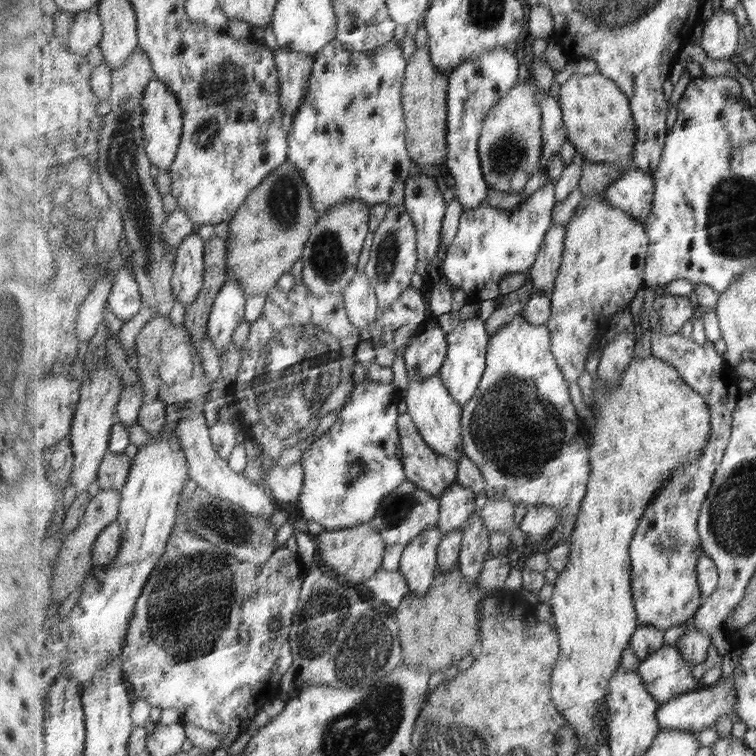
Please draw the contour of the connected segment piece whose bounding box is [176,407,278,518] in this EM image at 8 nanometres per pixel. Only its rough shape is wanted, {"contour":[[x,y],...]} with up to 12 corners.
{"contour":[[185,407],[176,435],[198,488],[269,517],[269,489],[233,472],[201,409]]}

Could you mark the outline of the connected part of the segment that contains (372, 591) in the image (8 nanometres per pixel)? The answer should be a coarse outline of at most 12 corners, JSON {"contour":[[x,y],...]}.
{"contour":[[379,569],[362,588],[395,610],[411,593],[400,570]]}

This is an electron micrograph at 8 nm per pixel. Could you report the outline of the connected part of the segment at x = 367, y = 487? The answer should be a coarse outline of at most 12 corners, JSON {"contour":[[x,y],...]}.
{"contour":[[364,379],[304,451],[302,516],[371,523],[408,478],[393,383]]}

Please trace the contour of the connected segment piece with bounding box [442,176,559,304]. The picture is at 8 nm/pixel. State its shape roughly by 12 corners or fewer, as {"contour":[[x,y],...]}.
{"contour":[[558,177],[515,211],[465,209],[446,280],[478,304],[532,269]]}

